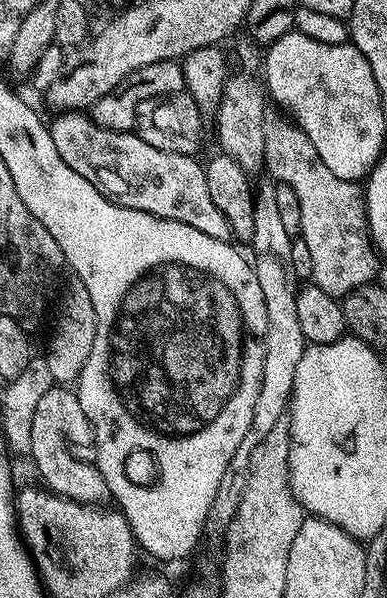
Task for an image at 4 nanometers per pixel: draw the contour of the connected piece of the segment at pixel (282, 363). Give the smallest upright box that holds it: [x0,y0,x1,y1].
[206,179,308,535]

